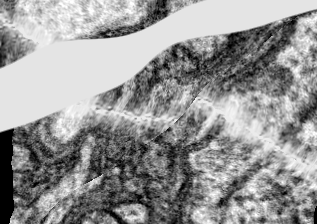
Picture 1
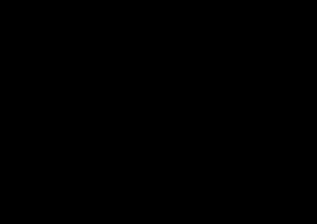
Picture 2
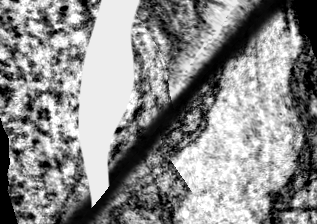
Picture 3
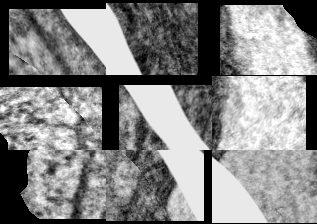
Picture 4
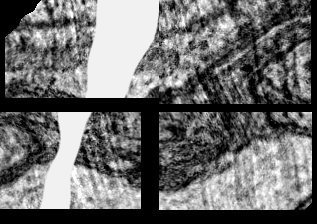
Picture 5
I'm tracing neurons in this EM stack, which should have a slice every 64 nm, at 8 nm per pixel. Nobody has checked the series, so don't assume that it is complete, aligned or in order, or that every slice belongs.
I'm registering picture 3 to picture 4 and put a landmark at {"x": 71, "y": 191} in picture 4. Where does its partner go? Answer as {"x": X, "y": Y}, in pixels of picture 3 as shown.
{"x": 60, "y": 200}

